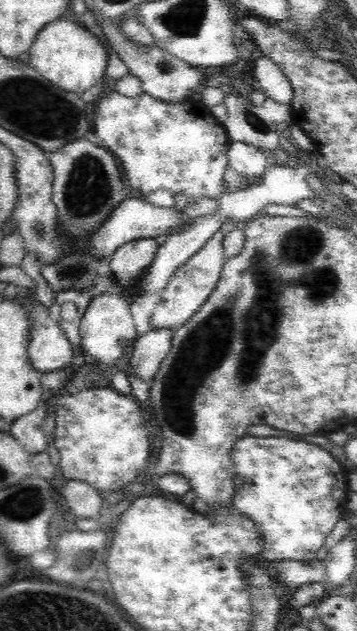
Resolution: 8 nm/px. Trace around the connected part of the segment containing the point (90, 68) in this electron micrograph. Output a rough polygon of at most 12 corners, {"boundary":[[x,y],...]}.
{"boundary":[[71,16],[47,23],[30,66],[65,91],[103,83],[107,49]]}

